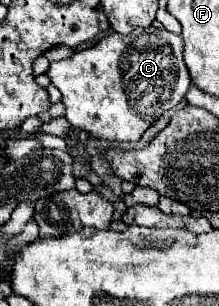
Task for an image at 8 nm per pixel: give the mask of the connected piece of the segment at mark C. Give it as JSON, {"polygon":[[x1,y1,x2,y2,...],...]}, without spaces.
{"polygon":[[136,28,128,36,108,34,92,48,80,50,68,60,52,62,46,76,62,92,66,120,74,128,108,142,138,142,188,92,190,76,182,50,182,36,164,28]]}

